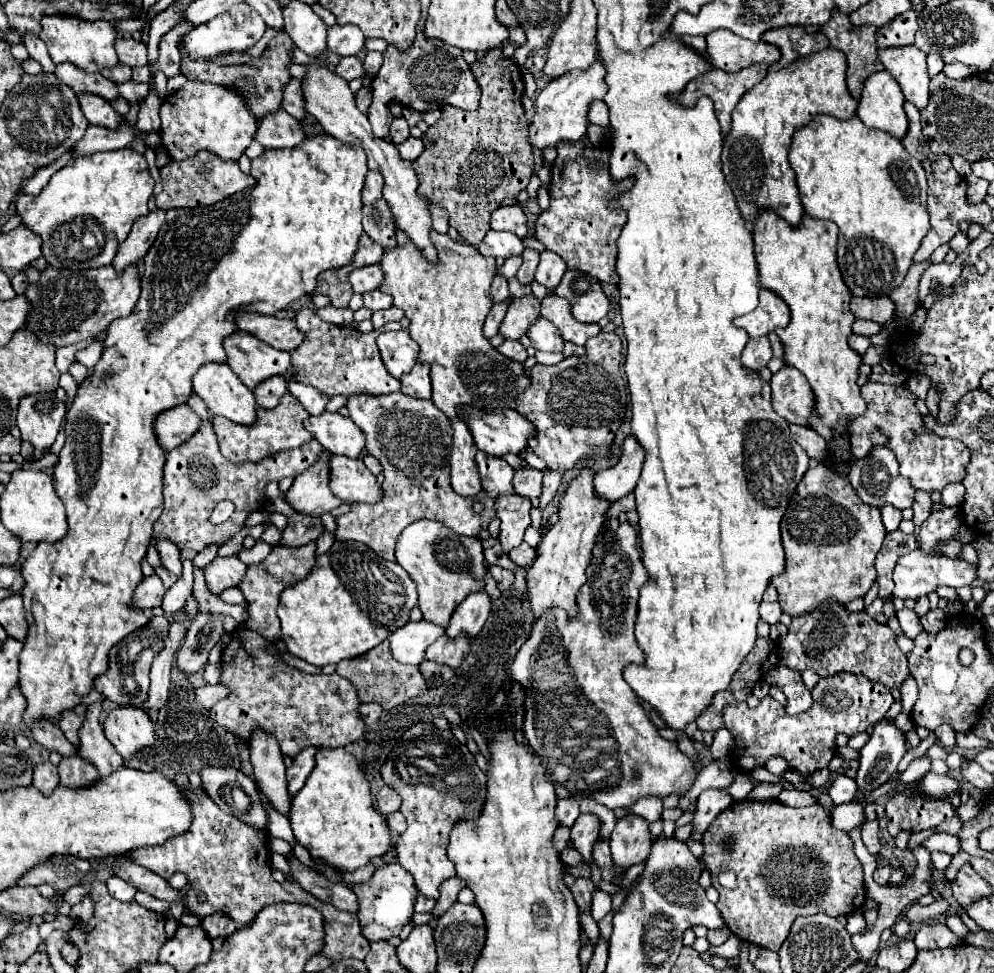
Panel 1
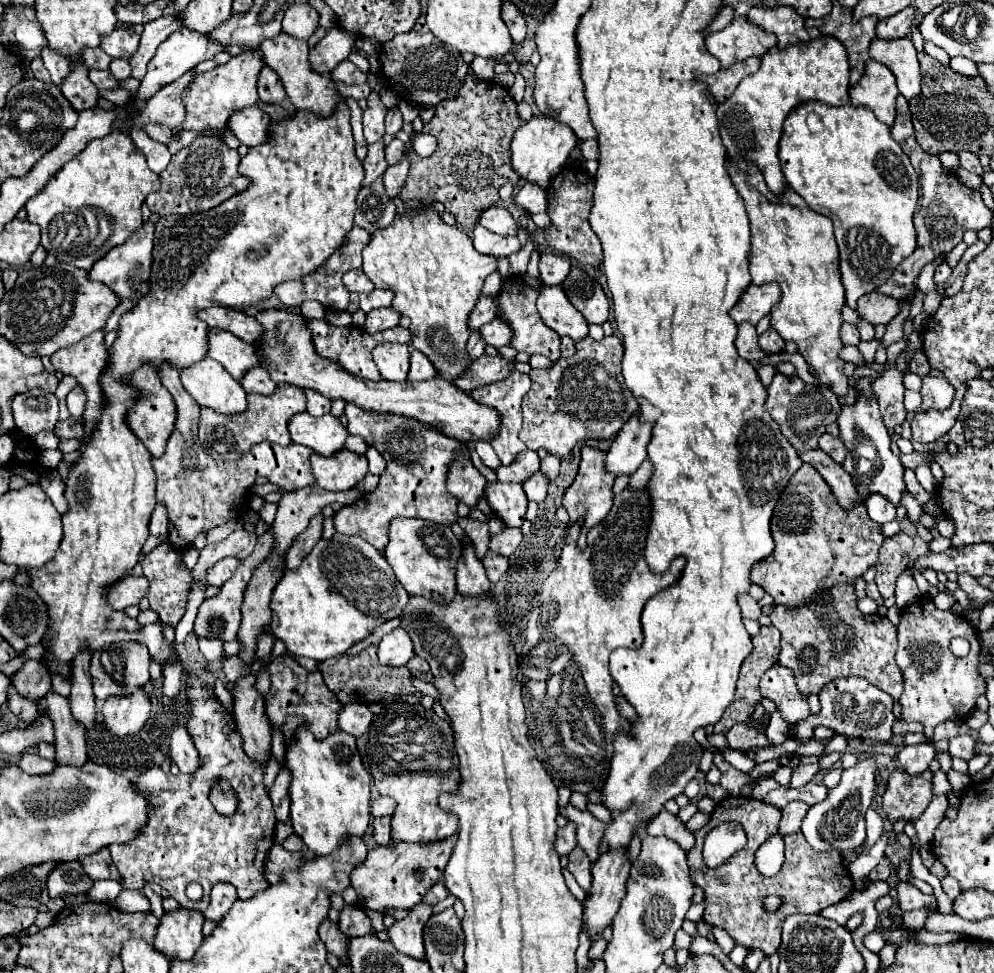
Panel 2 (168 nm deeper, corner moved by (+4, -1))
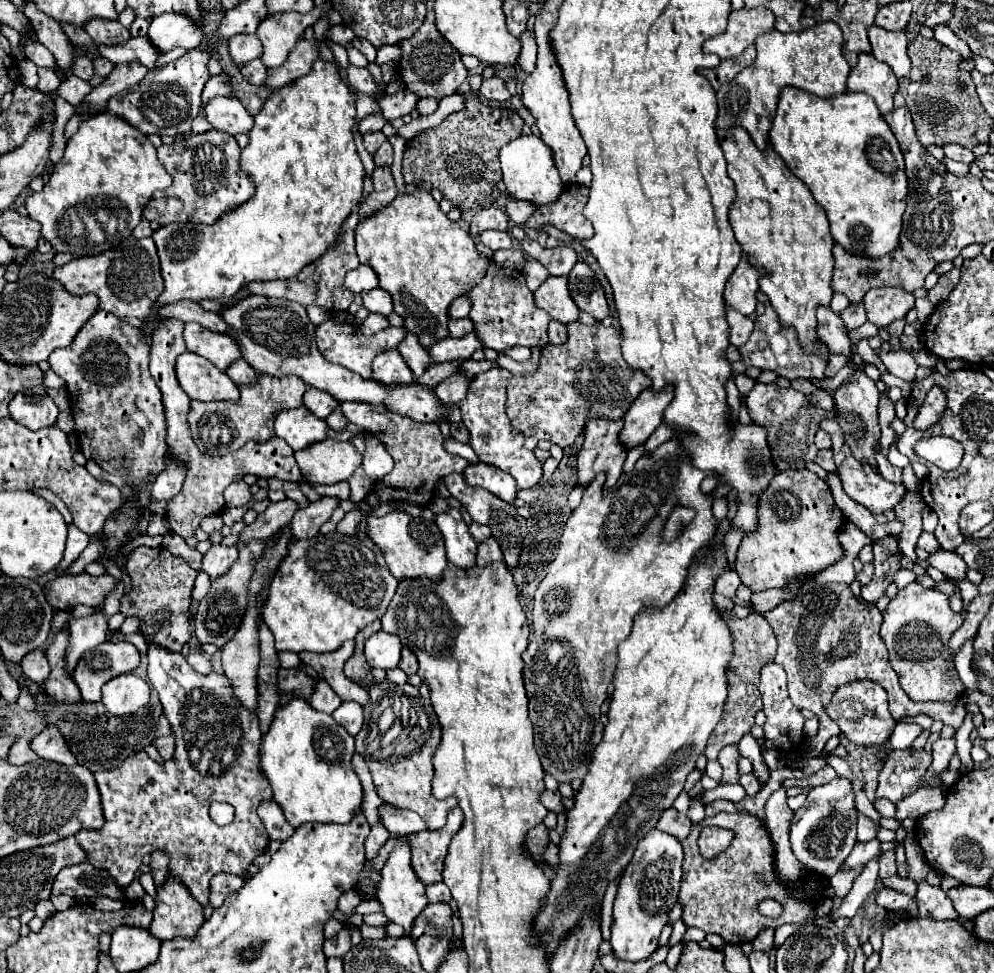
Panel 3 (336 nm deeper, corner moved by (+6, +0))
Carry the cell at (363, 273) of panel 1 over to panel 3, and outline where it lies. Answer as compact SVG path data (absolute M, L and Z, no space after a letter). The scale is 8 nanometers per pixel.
M358 265L354 271L346 273L344 285L352 293L364 293L364 291L370 291L370 289L378 287L378 277L368 265Z

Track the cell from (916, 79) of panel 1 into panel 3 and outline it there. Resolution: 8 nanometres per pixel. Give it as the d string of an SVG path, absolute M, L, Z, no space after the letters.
M872 25L868 29L868 39L872 45L872 55L878 61L888 63L898 79L904 79L906 73L910 73L912 61L906 53L908 37L904 31L886 31Z

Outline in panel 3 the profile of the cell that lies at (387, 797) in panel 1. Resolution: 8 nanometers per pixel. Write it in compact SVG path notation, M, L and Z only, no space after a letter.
M382 805L382 823L392 835L404 835L404 833L416 833L426 829L424 821L414 811L402 811L392 805Z

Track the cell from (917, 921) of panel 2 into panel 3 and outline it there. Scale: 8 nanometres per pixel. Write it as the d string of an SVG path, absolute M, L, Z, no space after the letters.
M926 881L918 883L916 905L922 917L932 919L958 919L958 913L952 907L952 901L940 887L932 887Z

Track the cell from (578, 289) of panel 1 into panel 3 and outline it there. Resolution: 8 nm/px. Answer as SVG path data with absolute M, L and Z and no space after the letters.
M578 261L574 269L570 271L568 289L580 311L590 313L598 321L610 315L608 301L604 297L604 289L600 281L596 279L596 275L592 273L592 269L584 261Z

